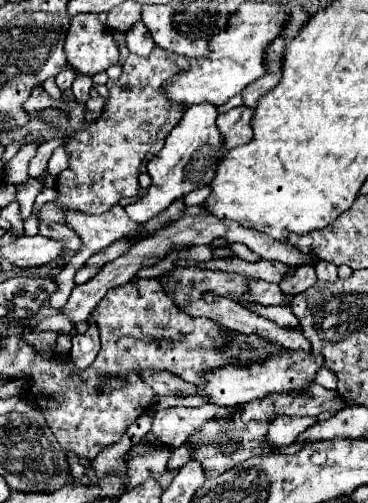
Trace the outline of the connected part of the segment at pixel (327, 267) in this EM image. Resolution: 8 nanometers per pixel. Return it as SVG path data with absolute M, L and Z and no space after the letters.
M320 261L320 263L316 265L316 273L318 273L318 279L320 279L320 281L336 281L336 279L338 279L338 269L336 269L336 265L326 263L326 261Z

